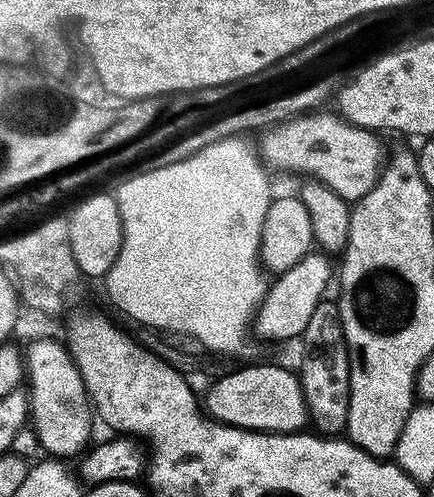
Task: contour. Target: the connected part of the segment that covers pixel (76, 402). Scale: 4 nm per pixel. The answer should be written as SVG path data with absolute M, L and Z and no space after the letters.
M40 338L30 343L28 350L26 346L26 393L30 426L36 431L39 449L44 454L48 453L45 455L68 460L71 454L79 455L89 445L94 407L82 376L63 341L51 342L48 338Z

